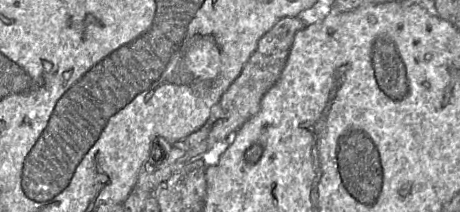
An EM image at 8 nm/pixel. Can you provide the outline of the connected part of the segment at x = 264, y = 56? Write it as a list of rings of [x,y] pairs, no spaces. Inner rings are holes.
[[[285,17],[264,34],[240,75],[222,95],[220,101],[212,107],[207,122],[200,129],[173,145],[164,140],[161,140],[164,146],[155,147],[154,145],[154,150],[150,153],[148,161],[138,174],[135,187],[150,190],[154,194],[154,190],[161,183],[194,159],[202,158],[203,155],[208,154],[208,149],[214,148],[215,144],[227,144],[224,141],[259,112],[263,96],[275,85],[282,74],[295,34],[306,25],[306,22],[300,17]]]

